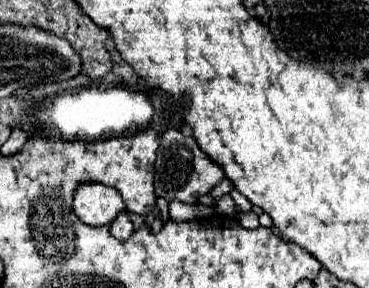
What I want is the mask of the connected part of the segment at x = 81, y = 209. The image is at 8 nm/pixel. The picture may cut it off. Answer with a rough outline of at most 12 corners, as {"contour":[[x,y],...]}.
{"contour":[[82,185],[78,219],[108,227],[126,205],[116,189]]}

